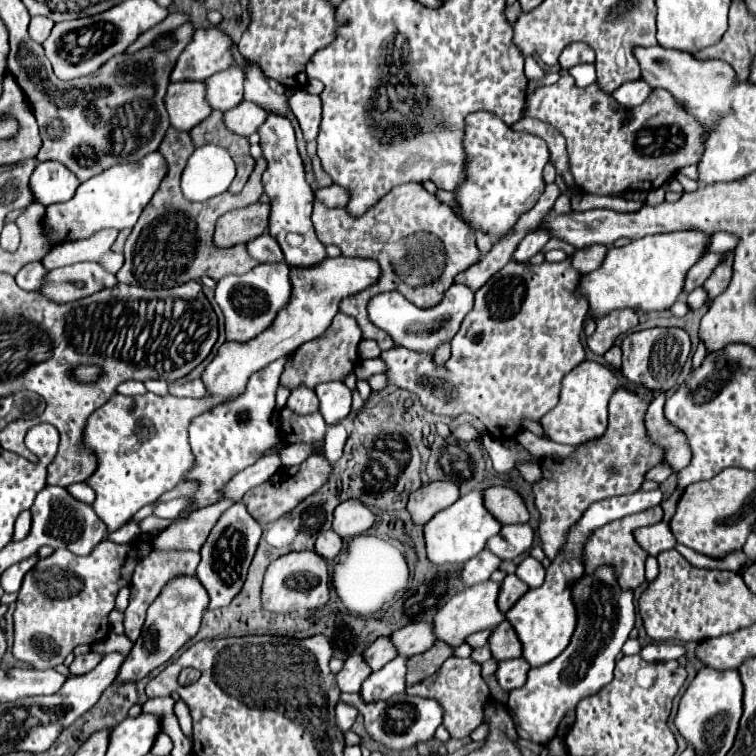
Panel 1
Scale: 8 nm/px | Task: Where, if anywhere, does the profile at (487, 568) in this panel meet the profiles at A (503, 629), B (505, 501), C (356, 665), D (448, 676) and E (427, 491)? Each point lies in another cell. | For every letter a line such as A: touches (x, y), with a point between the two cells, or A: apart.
A: apart
B: apart
C: apart
D: apart
E: apart

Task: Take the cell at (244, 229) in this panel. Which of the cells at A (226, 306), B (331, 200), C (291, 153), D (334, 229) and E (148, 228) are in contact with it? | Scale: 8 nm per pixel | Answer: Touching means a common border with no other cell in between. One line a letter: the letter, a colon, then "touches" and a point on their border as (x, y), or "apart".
A: apart
B: apart
C: touches (267, 216)
D: apart
E: touches (215, 224)

